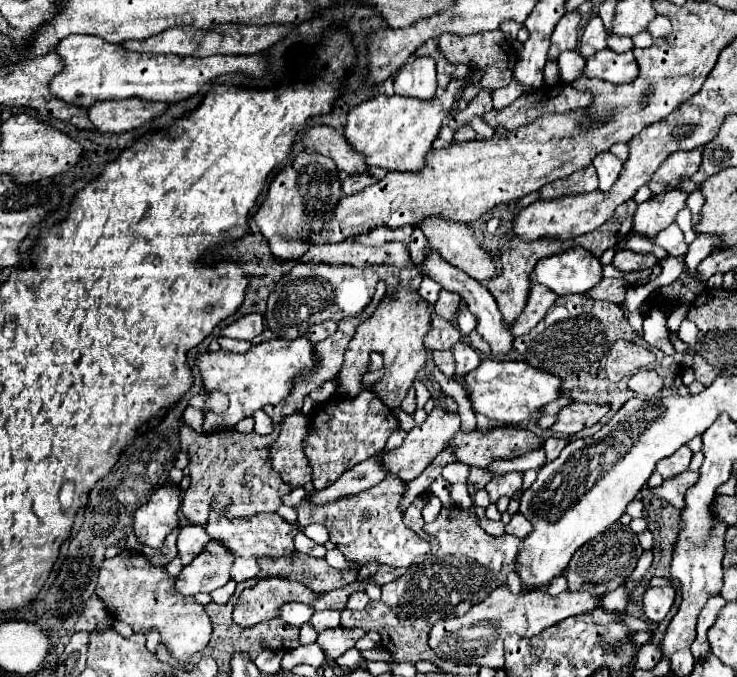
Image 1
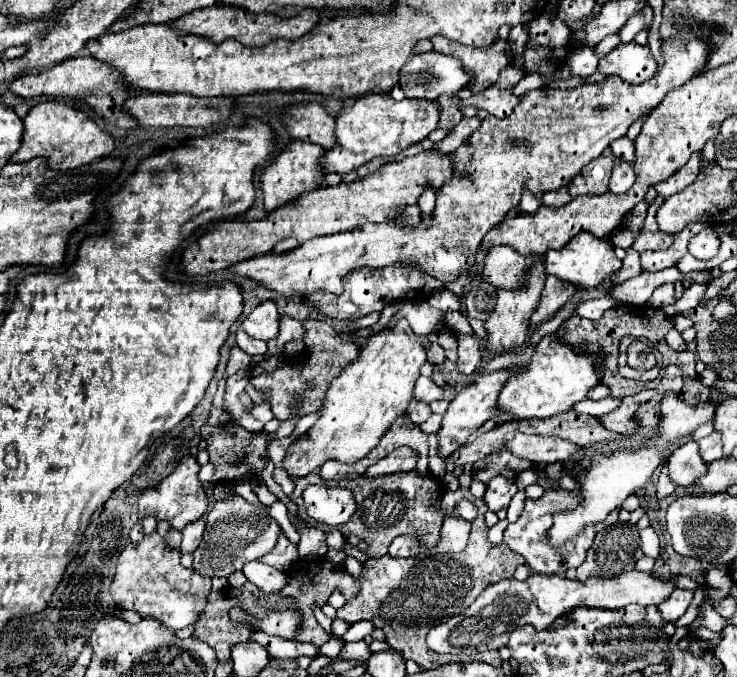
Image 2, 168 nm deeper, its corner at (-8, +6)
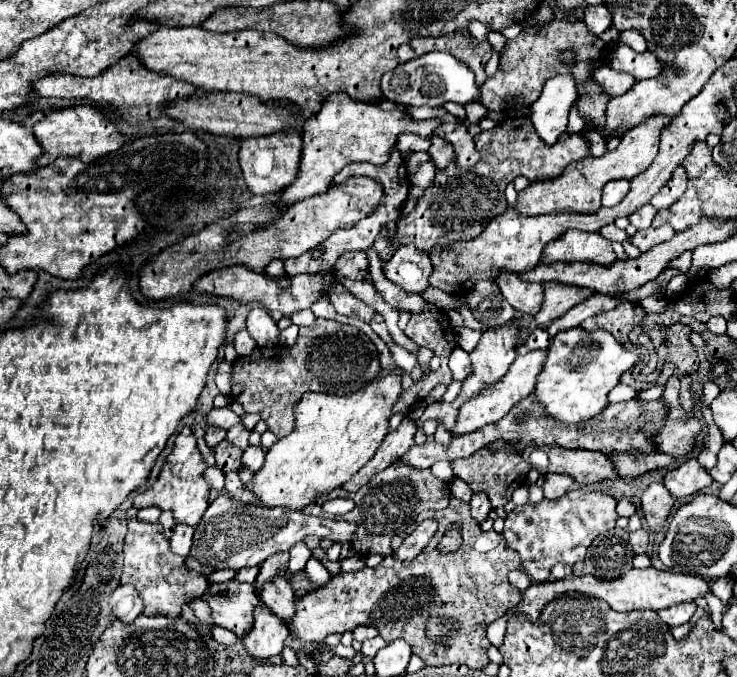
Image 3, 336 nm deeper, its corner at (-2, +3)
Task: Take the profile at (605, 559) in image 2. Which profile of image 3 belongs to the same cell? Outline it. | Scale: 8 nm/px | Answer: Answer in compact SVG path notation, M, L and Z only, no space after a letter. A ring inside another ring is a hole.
M614 528L608 530L608 534L596 538L588 548L584 562L576 562L572 568L576 576L592 574L604 580L612 580L632 570L632 558L634 552L628 542L628 530Z

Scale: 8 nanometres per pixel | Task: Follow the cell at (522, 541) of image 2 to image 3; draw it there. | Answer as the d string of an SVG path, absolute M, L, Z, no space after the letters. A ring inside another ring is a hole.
M576 488L554 502L544 498L538 504L528 502L524 506L516 506L506 518L502 536L506 538L508 546L520 554L524 572L534 582L546 582L554 564L564 562L572 566L578 560L584 560L586 550L594 538L614 528L616 520L616 498L604 492L586 492Z

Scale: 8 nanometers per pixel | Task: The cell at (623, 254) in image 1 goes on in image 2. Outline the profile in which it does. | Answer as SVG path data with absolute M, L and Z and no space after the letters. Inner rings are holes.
M642 231L636 237L632 249L636 253L642 253L642 251L664 251L664 249L668 249L672 245L672 239L674 239L674 235L670 235L670 233L662 233L662 231L660 233L646 233L646 231Z

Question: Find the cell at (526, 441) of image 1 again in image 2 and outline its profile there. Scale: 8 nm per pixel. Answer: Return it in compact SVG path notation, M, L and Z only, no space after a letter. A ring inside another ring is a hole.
M520 433L520 435L514 435L514 439L510 439L510 443L504 445L504 449L508 449L512 455L520 459L548 465L556 461L562 461L562 463L570 461L576 451L576 445L566 443L564 439Z

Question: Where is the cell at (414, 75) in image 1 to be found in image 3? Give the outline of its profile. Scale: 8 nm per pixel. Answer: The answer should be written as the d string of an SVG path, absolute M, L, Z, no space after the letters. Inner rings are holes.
M430 52L406 64L398 64L394 72L382 76L380 90L386 100L404 106L442 106L446 102L466 106L480 100L480 88L476 86L472 70L448 52Z

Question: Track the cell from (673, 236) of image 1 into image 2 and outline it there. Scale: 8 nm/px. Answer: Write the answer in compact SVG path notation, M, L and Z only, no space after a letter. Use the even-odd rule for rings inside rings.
M712 229L700 231L688 243L688 251L696 259L712 259L718 253L718 247L720 247L720 239L718 239L718 235Z

